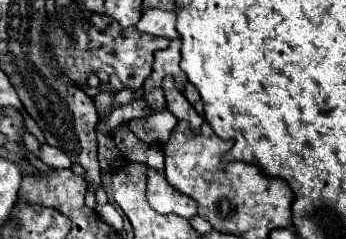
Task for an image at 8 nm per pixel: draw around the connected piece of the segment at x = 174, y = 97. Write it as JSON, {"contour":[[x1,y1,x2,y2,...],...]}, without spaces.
{"contour":[[171,77,163,79,163,89,165,89,165,97,167,97,167,107,169,111,177,117,177,119,185,119,191,123,193,133,199,133,201,125,203,125,203,117,193,109,193,105,185,99,185,95,181,91,177,91,177,87,173,85]]}

